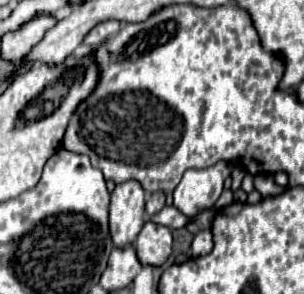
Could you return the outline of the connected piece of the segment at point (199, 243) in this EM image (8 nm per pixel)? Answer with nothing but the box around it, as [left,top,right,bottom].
[193,230,213,256]

